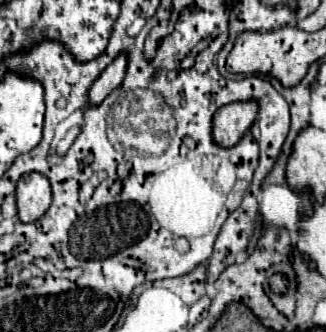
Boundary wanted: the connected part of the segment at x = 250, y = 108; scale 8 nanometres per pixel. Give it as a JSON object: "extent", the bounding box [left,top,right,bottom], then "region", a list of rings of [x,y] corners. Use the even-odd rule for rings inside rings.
{"extent":[213,100,257,148],"region":[[[257,100],[233,102],[215,112],[213,136],[215,142],[229,148],[235,146],[257,118]]]}

